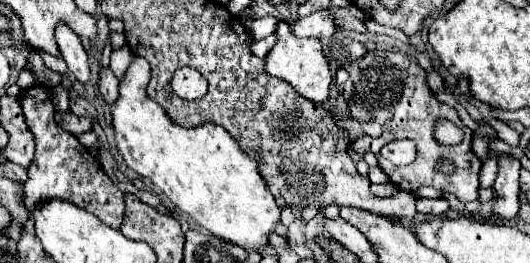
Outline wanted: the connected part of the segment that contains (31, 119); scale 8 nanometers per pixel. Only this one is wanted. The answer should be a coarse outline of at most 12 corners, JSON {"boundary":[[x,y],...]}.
{"boundary":[[53,88],[19,96],[37,150],[29,210],[63,198],[111,228],[125,194],[55,120]]}

